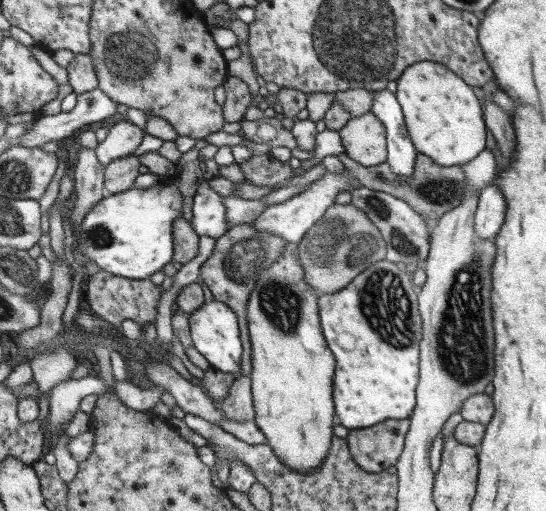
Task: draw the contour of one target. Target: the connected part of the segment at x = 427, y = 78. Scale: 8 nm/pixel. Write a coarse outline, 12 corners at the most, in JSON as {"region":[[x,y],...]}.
{"region":[[421,61],[395,96],[417,153],[464,166],[486,148],[480,100]]}

